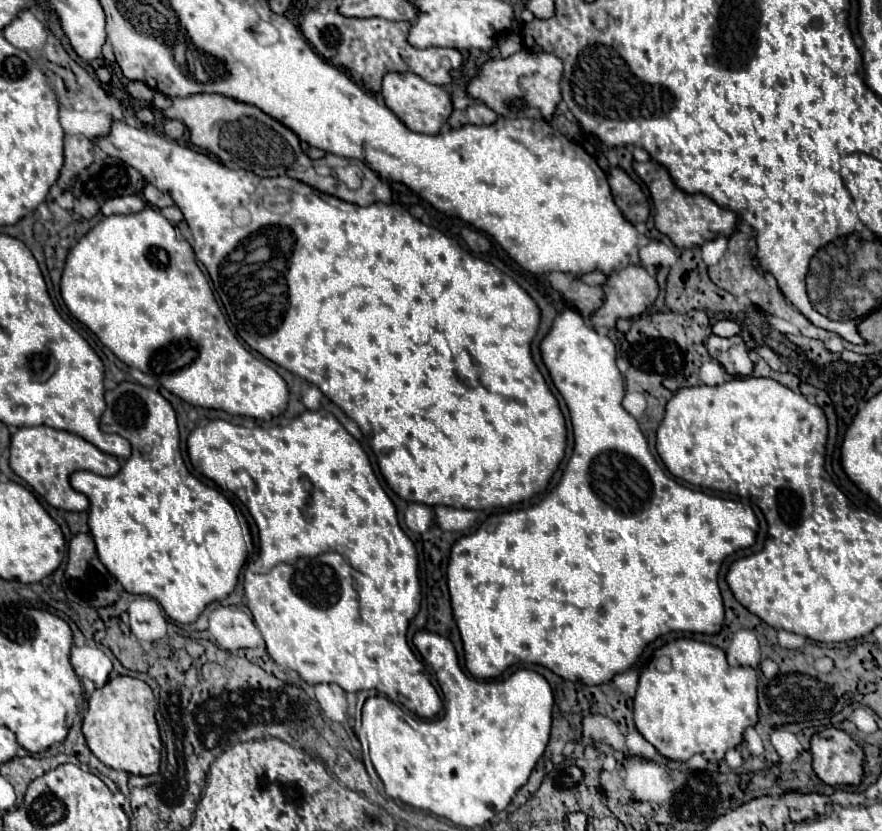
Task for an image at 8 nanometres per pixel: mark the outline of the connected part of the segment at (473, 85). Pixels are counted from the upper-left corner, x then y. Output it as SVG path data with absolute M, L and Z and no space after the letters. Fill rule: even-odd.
M519 50L507 58L489 58L481 70L469 78L465 90L475 100L487 104L491 110L495 110L503 118L543 118L551 120L557 102L561 100L561 60L557 56L547 52L529 52ZM529 92L531 92L531 104L529 104Z

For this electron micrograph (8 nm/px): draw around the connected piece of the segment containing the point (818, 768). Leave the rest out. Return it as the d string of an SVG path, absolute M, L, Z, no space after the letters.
M825 728L813 734L811 754L813 754L813 770L825 784L857 786L865 776L863 770L865 752L843 730Z

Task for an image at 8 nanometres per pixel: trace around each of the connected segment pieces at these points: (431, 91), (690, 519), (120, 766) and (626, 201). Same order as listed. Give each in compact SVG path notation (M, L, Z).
M389 72L383 76L381 82L381 96L383 102L393 110L393 114L413 132L423 132L423 134L437 134L443 126L443 122L449 118L453 106L451 98L445 92L445 88L427 84L423 78L409 74L409 72Z
M567 308L553 320L551 330L541 340L539 350L541 350L543 364L547 366L551 380L559 390L559 394L563 396L563 400L567 402L567 408L571 414L573 436L575 436L573 454L565 466L565 472L559 484L545 496L543 502L527 510L513 510L513 512L489 516L475 534L463 536L453 544L449 558L449 592L451 592L453 616L457 620L463 648L465 648L465 662L469 666L469 672L475 678L497 678L505 672L505 668L513 666L515 662L531 660L533 664L541 664L561 678L567 678L573 682L585 682L593 686L593 684L609 682L615 674L629 670L639 658L639 654L643 652L643 648L665 632L673 630L673 632L717 634L723 626L723 600L717 586L719 566L725 560L725 556L733 554L733 550L753 546L759 526L757 526L755 512L749 504L685 488L663 474L661 466L655 462L653 454L649 452L647 440L639 430L637 420L621 406L625 384L623 384L621 372L615 366L615 344L607 336L599 334L589 326L589 323L575 310Z
M115 676L103 688L89 696L87 714L83 718L83 734L91 752L107 766L129 774L149 776L160 767L163 748L155 722L155 696L147 682L133 676Z
M609 168L607 178L613 190L613 200L621 214L635 226L643 224L649 216L649 204L641 188L621 168Z

